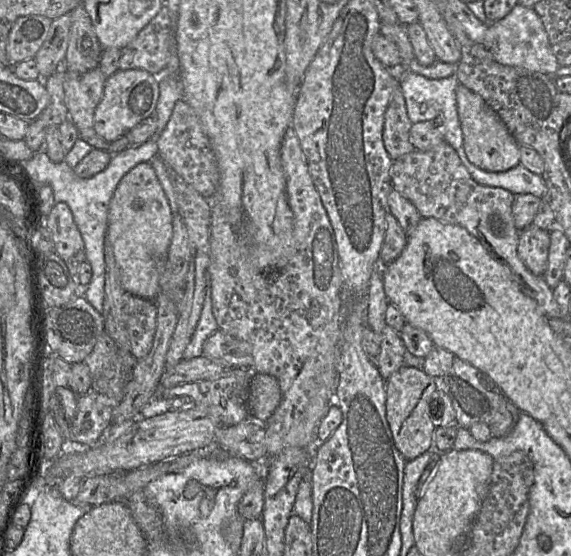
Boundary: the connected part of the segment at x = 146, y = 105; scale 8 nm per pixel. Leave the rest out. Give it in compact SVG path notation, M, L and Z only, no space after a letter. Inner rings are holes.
M119 69L105 80L101 100L95 108L93 128L100 137L110 143L151 116L158 98L158 76L142 69Z

